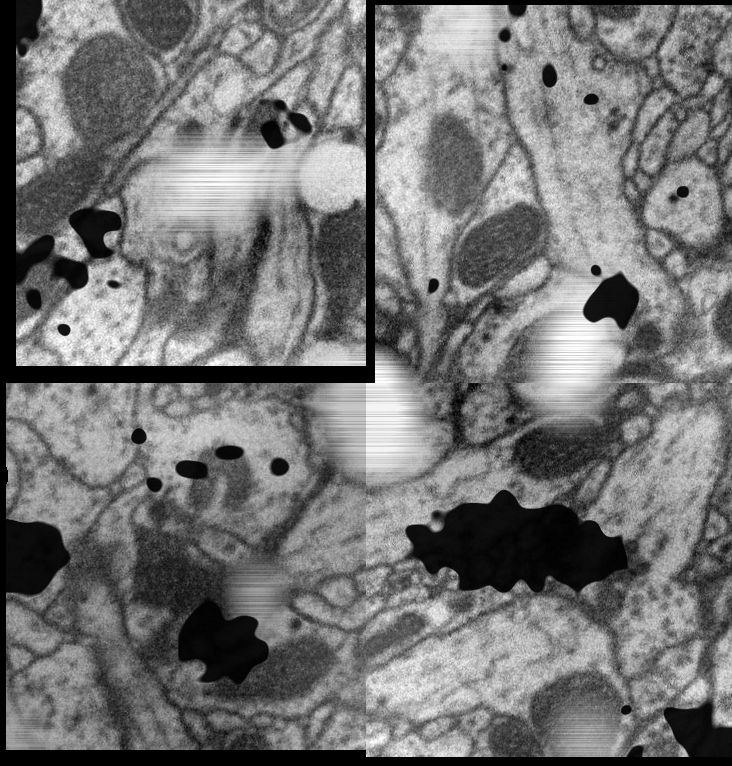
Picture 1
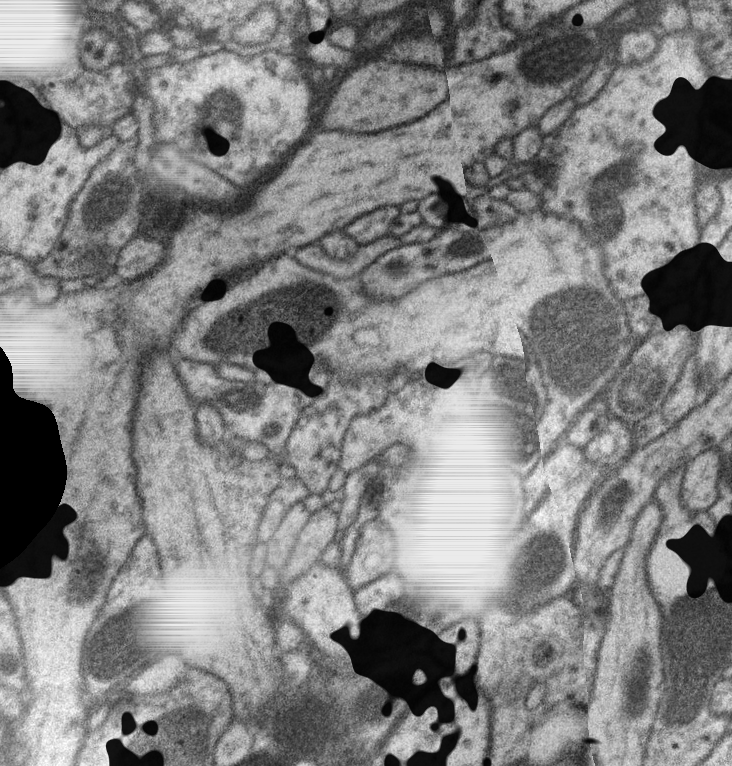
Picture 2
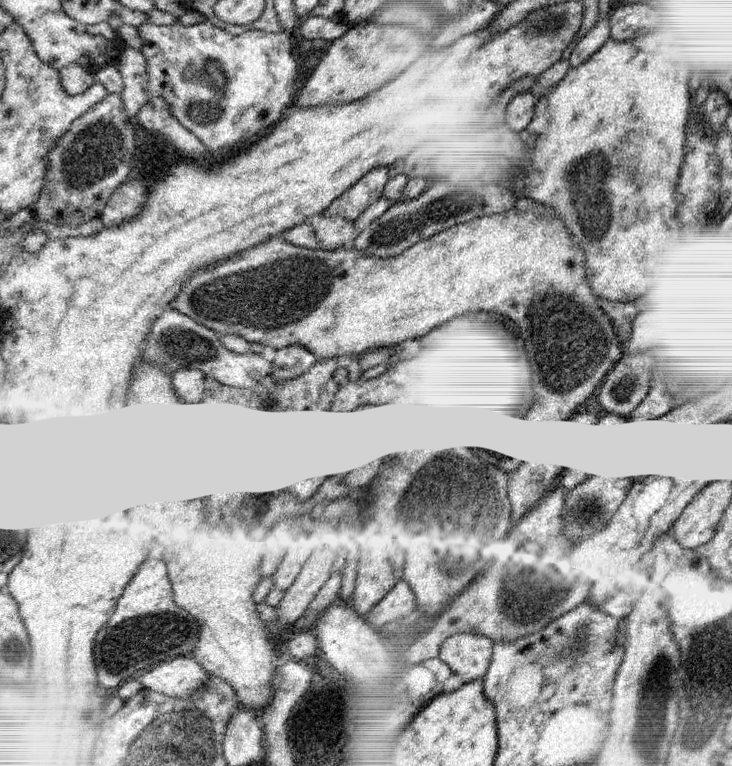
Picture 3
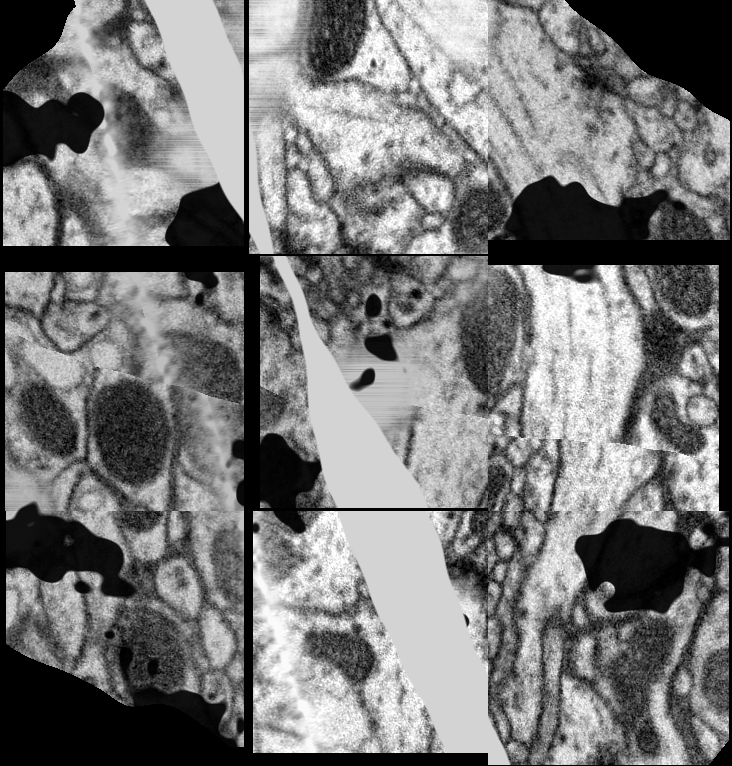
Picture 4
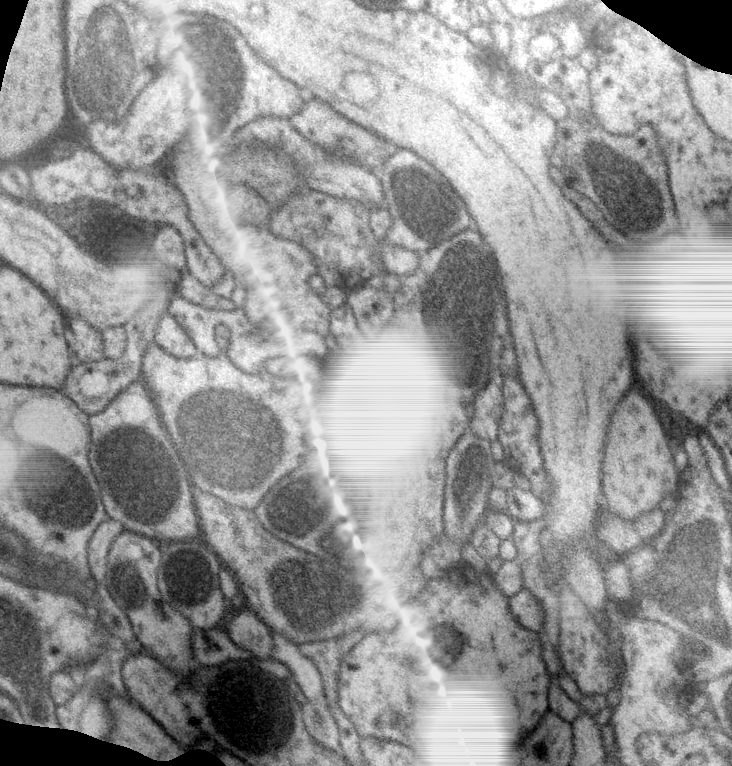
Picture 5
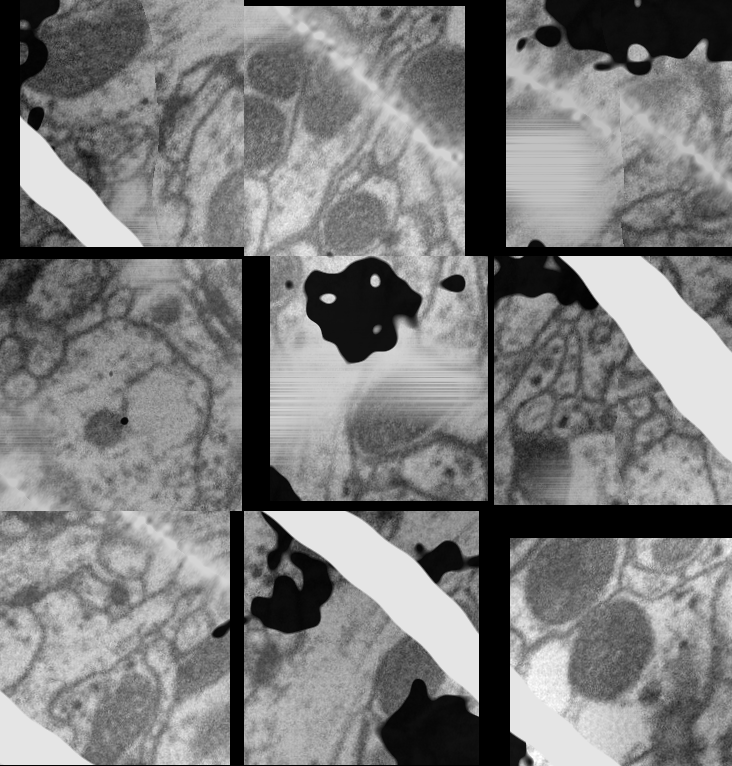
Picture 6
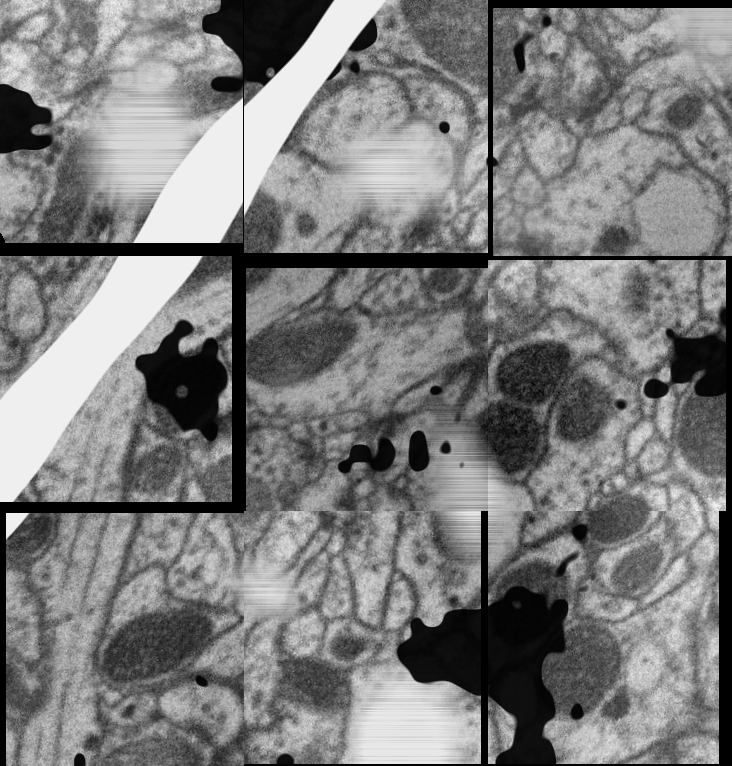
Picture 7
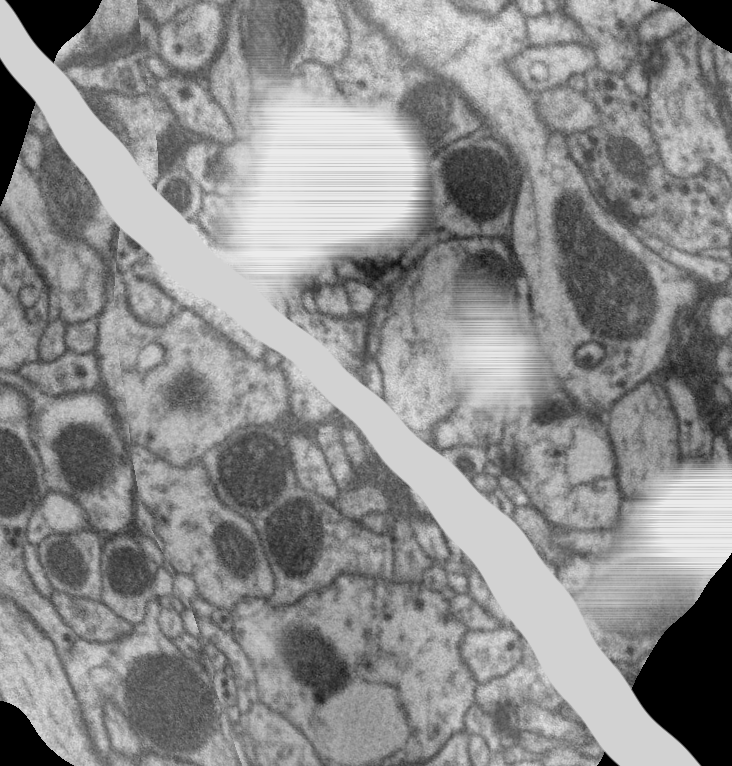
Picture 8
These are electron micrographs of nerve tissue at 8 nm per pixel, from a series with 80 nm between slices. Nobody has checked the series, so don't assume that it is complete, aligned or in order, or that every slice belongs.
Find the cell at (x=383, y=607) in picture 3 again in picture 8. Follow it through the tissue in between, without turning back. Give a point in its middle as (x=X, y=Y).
(x=149, y=304)

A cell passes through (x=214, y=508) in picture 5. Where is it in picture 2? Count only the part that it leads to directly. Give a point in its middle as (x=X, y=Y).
(x=540, y=276)

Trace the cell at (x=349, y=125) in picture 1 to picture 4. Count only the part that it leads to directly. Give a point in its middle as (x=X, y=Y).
(x=59, y=588)

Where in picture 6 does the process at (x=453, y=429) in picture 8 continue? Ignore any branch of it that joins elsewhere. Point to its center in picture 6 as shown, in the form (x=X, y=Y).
(x=665, y=211)

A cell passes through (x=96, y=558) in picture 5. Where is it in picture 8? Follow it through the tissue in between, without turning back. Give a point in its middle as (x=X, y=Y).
(x=56, y=512)

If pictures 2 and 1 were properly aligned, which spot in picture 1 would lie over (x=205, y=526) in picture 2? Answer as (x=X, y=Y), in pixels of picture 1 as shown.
(x=577, y=133)

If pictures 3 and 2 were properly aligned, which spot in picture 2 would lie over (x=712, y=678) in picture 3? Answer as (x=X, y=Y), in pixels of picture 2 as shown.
(x=697, y=649)

